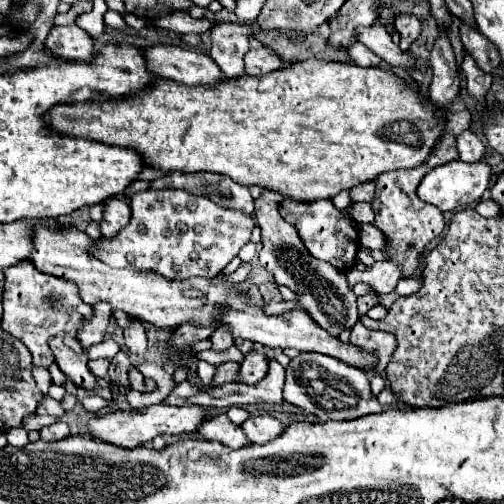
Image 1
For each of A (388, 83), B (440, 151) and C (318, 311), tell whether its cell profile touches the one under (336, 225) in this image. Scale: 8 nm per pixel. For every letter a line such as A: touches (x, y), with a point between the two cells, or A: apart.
A: touches (306, 201)
B: apart
C: touches (303, 243)

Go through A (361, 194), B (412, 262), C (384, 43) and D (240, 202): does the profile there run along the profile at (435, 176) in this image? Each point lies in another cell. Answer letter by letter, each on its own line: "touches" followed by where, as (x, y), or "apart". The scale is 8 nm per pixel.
A: apart
B: touches (424, 200)
C: apart
D: apart

